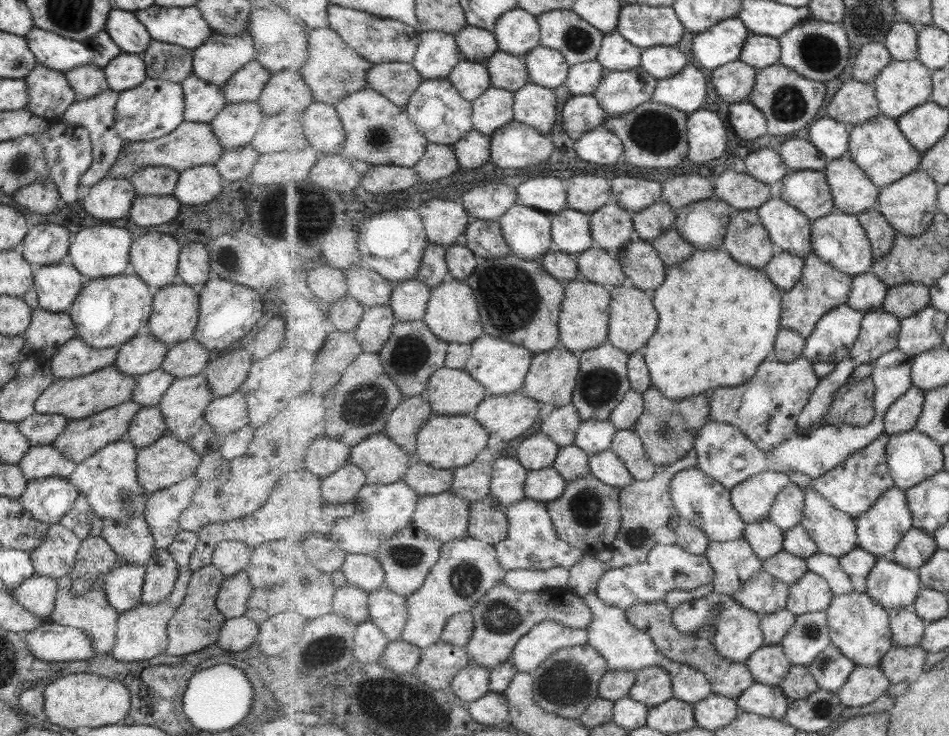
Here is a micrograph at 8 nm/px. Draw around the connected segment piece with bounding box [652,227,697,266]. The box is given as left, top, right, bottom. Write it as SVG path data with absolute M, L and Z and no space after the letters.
M672 227L666 233L658 236L652 245L660 253L661 260L667 266L679 264L685 262L689 257L695 254L697 248L695 248L690 242L687 242L681 233Z

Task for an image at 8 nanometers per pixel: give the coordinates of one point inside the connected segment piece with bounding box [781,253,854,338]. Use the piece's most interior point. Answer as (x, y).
(823, 287)

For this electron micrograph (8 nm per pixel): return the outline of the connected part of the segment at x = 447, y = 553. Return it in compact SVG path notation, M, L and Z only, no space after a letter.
M469 536L444 543L440 559L428 574L424 586L407 597L409 620L402 640L422 650L441 641L448 620L456 614L472 611L489 590L503 582L506 572L495 545L489 541Z

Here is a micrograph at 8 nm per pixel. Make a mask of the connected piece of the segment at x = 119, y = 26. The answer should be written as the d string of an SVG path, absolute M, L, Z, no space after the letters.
M111 9L108 12L104 32L121 53L141 55L152 41L146 29L135 20L135 16L121 9Z

